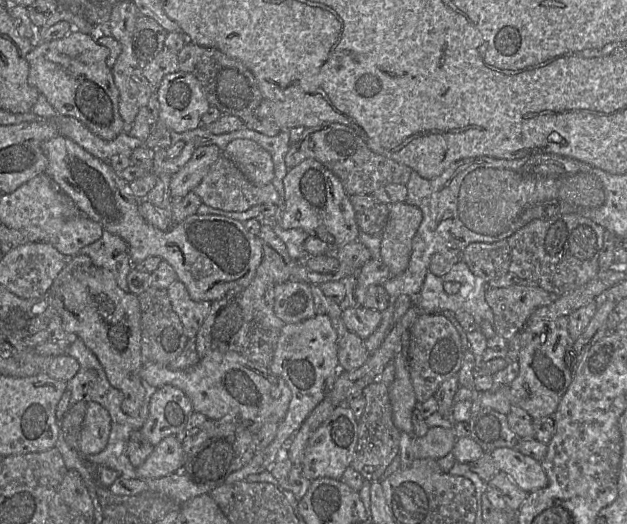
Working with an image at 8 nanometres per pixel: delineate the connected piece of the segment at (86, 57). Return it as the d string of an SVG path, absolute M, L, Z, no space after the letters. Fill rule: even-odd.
M72 30L61 39L41 42L27 54L29 63L28 83L46 97L59 115L71 116L82 122L97 136L113 140L123 132L123 119L119 113L119 90L107 66L110 51L97 43L96 38L78 30Z

